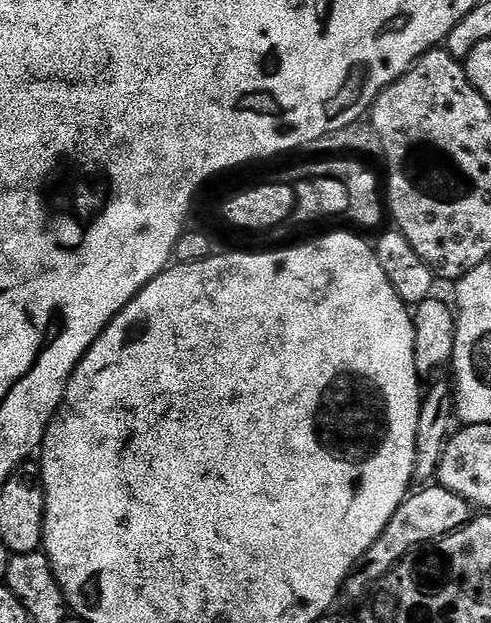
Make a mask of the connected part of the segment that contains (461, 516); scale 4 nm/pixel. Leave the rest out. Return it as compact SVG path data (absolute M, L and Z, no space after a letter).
M426 485L416 491L407 494L400 509L396 509L392 521L388 521L384 533L376 537L372 549L364 553L364 557L350 572L344 584L345 598L347 595L350 599L361 600L388 572L394 570L396 564L407 558L411 551L448 533L459 531L465 523L470 522L472 505L464 497L437 485Z

